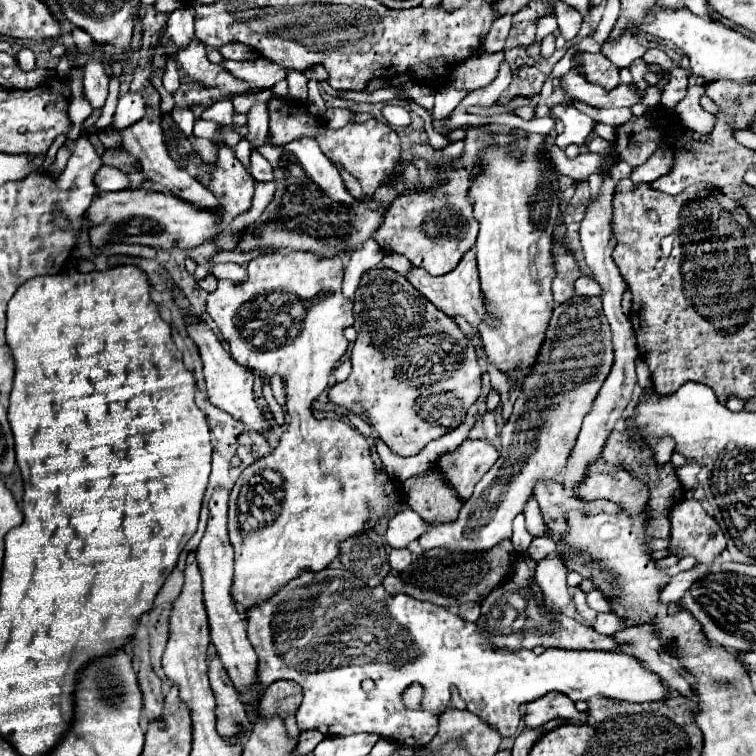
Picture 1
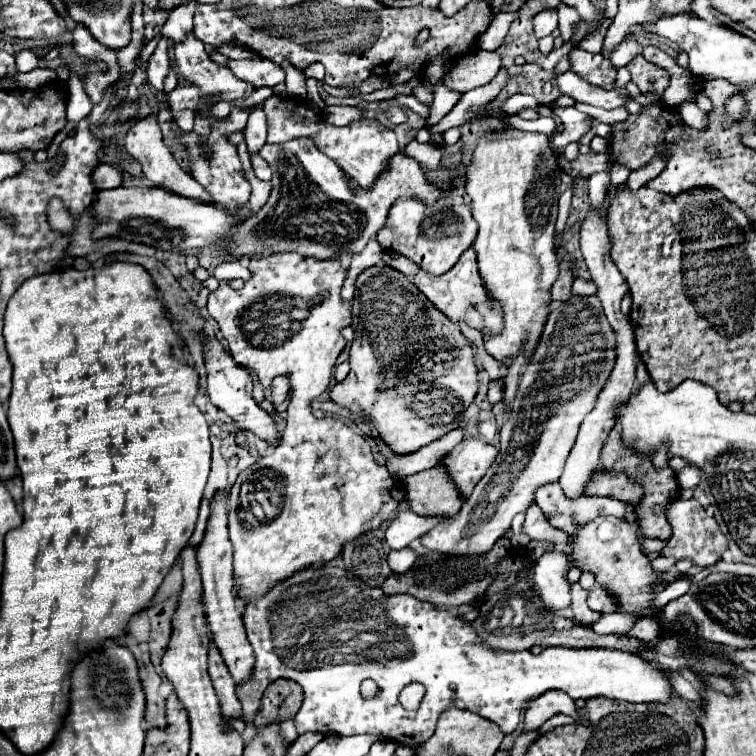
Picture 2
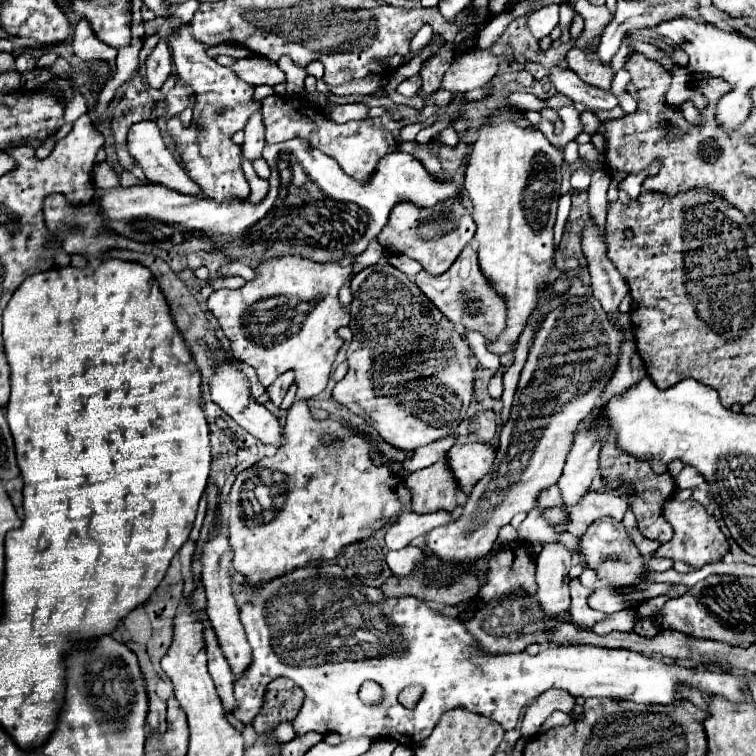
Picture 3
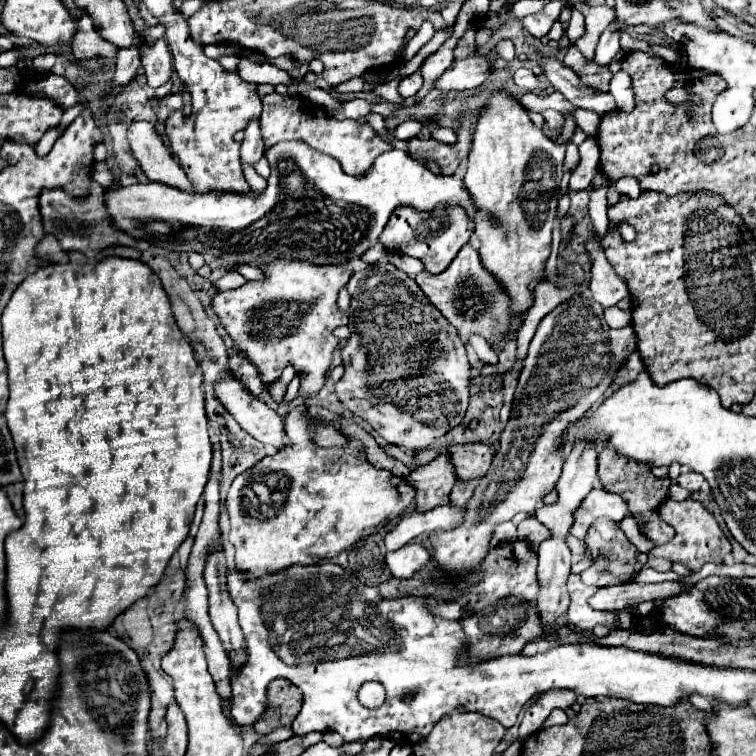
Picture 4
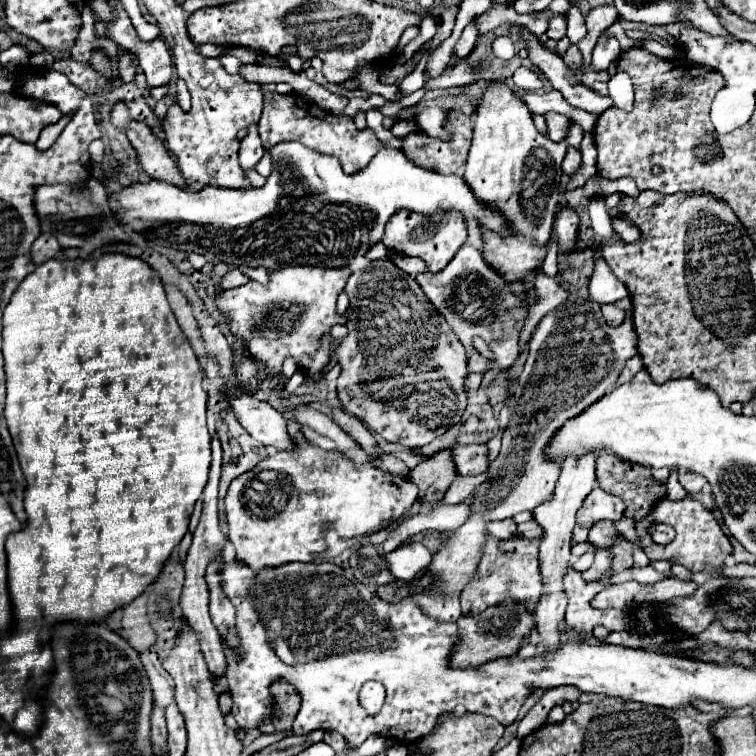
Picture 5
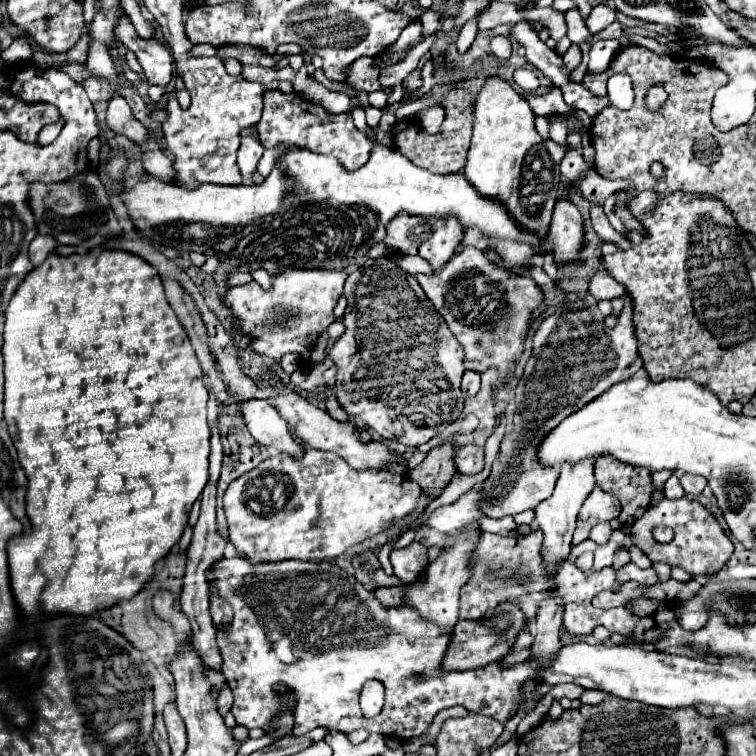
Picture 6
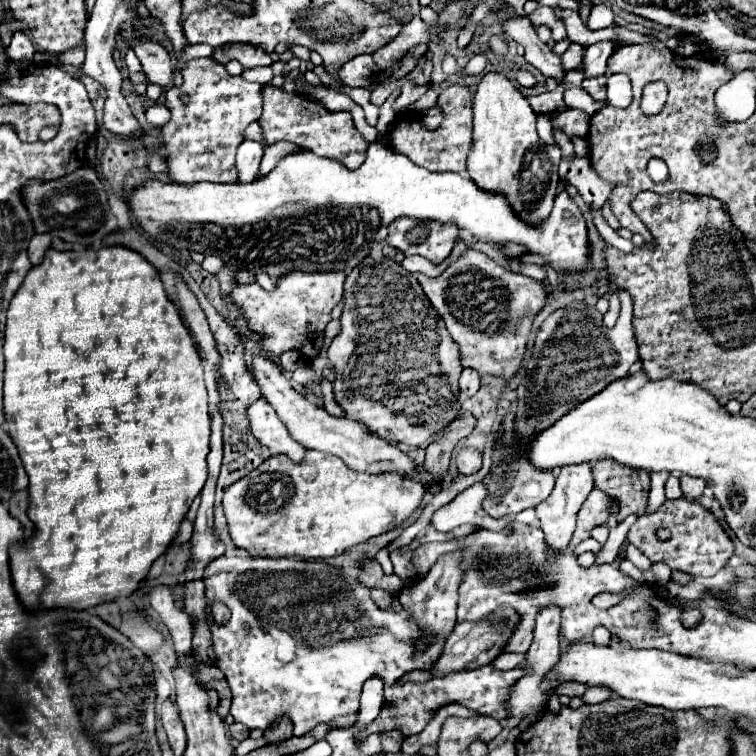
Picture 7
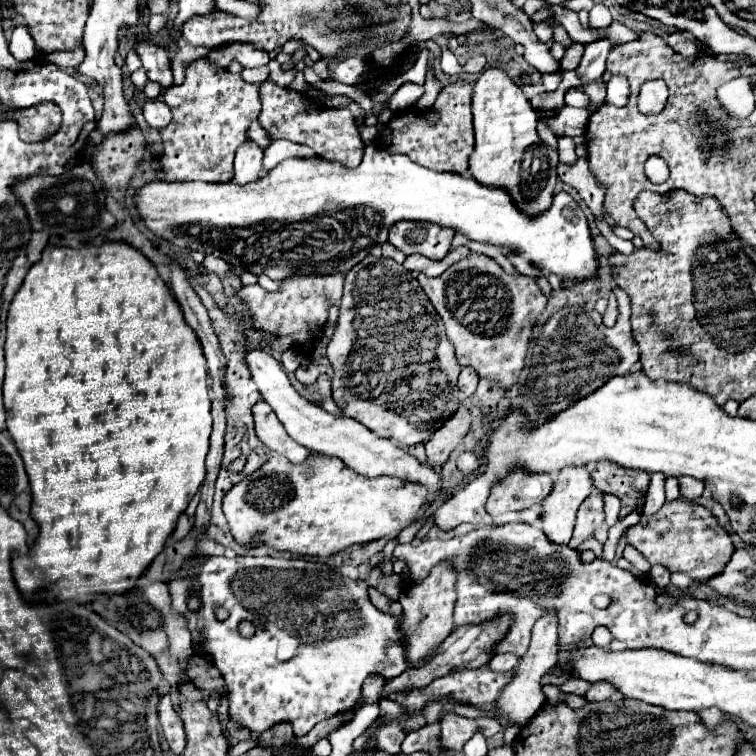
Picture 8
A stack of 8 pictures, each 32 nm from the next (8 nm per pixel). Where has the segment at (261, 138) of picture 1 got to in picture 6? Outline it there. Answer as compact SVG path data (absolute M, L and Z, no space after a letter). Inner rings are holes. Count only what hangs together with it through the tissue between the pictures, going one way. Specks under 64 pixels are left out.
M242 138L242 144L238 148L238 168L244 184L252 182L252 176L262 158L262 152L264 152L264 146L260 144L258 138Z

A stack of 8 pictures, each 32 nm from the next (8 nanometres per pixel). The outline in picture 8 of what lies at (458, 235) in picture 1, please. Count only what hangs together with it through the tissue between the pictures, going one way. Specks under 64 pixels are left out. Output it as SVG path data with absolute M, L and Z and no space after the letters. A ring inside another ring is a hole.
M396 222L392 226L388 242L402 250L406 256L422 254L430 260L442 260L448 254L454 230L432 226L428 222Z

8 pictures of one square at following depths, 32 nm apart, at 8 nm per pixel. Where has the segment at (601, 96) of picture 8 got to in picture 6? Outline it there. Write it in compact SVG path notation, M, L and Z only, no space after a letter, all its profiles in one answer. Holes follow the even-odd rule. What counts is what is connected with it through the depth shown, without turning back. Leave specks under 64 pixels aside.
M586 74L582 80L582 86L588 88L592 94L604 98L607 95L607 80L606 74Z

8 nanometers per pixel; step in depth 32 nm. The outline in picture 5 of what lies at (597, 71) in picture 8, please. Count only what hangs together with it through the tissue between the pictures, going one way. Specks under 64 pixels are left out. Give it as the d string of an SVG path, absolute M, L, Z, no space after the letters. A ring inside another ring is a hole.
M602 36L594 46L590 66L594 70L608 70L608 66L618 58L618 54L620 54L618 40L610 38L610 36Z

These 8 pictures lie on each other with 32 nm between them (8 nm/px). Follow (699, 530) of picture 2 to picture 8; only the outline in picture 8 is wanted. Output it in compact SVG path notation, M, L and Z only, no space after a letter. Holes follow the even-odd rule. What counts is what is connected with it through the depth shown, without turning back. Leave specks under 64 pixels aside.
M666 502L654 516L642 516L636 526L626 530L626 542L634 546L650 564L662 564L670 572L686 572L694 580L708 580L724 570L734 544L732 536L718 524L716 516L692 502Z

